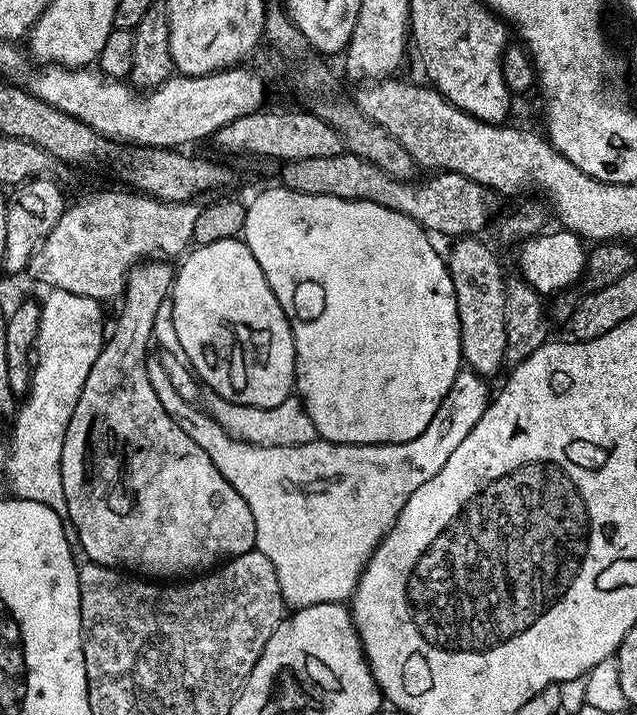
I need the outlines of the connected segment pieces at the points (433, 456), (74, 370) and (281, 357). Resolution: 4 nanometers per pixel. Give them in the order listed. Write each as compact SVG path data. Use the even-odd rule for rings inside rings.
M163 362L149 363L148 373L154 394L158 394L158 402L162 402L162 410L173 416L178 426L182 426L182 430L186 430L186 434L190 434L190 438L194 438L194 442L210 454L210 462L218 466L222 478L226 478L226 482L242 494L246 506L250 506L256 531L255 551L270 558L274 574L278 574L282 598L292 610L351 601L364 567L384 535L394 526L398 514L402 514L402 506L406 506L410 494L414 494L418 486L430 482L430 478L446 466L446 458L450 458L450 454L454 454L455 448L462 443L462 438L478 426L478 418L482 418L488 409L490 399L489 381L464 366L454 378L454 386L450 386L446 398L442 398L442 406L438 406L430 426L426 426L418 438L405 444L331 444L329 440L317 438L298 446L254 446L235 440L222 430L215 418L179 396Z
M51 289L48 297L40 304L40 321L38 322L38 338L34 349L34 367L32 383L15 413L16 425L12 428L12 449L8 452L8 472L12 475L12 488L17 497L30 502L42 502L42 506L50 506L54 514L67 517L66 494L62 490L62 442L66 438L66 426L70 426L70 414L74 414L74 406L78 406L78 398L82 394L84 377L84 324L80 324L80 312L72 308L72 297L66 290Z
M243 239L223 240L222 242L210 242L193 247L183 257L184 265L178 268L174 276L174 283L170 293L170 308L172 304L172 332L180 343L179 351L183 359L190 365L193 373L202 381L205 389L217 392L222 398L234 402L237 406L246 408L276 408L282 402L286 402L294 392L296 382L296 351L294 350L294 338L292 327L278 302L274 298L274 290L270 290L270 282L266 282L266 274L262 274L262 266L250 254L250 250L244 244Z

